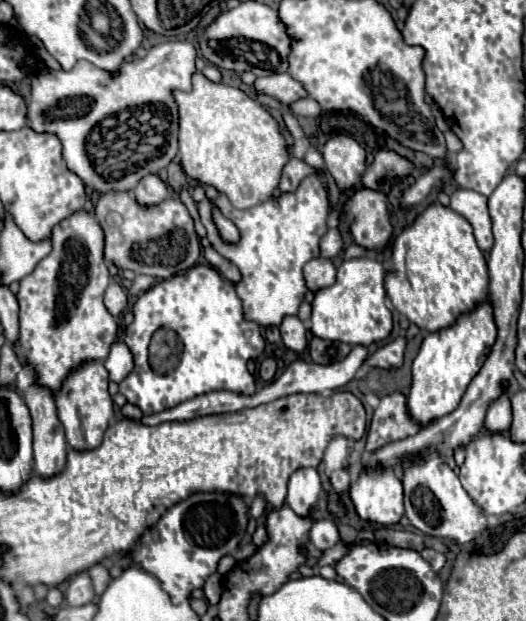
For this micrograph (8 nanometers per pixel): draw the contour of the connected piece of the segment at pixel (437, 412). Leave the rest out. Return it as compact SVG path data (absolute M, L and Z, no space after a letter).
M482 303L476 307L476 311L462 315L452 327L426 335L412 363L412 385L406 397L406 407L412 421L424 427L434 419L452 413L460 405L468 383L484 365L494 341L496 325L492 319L490 303Z

